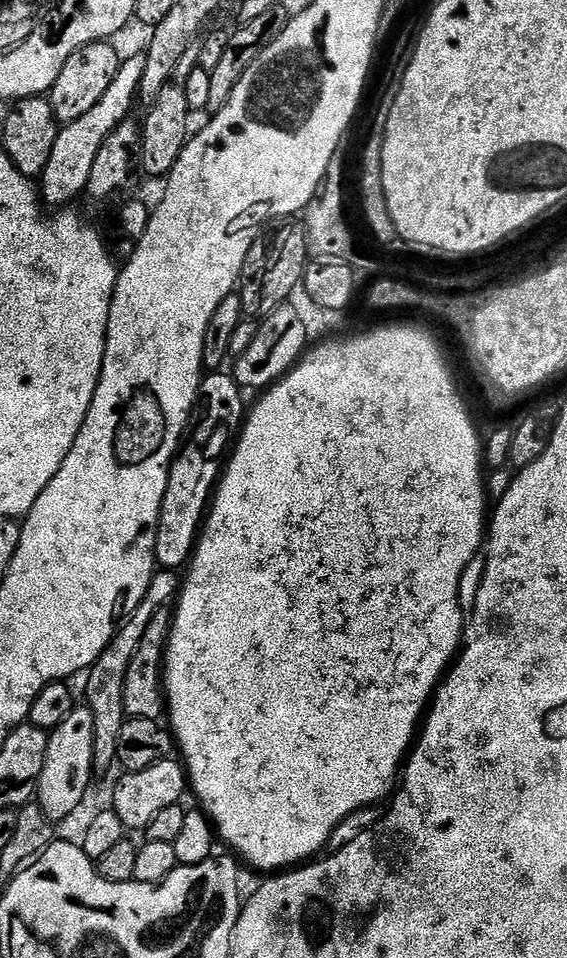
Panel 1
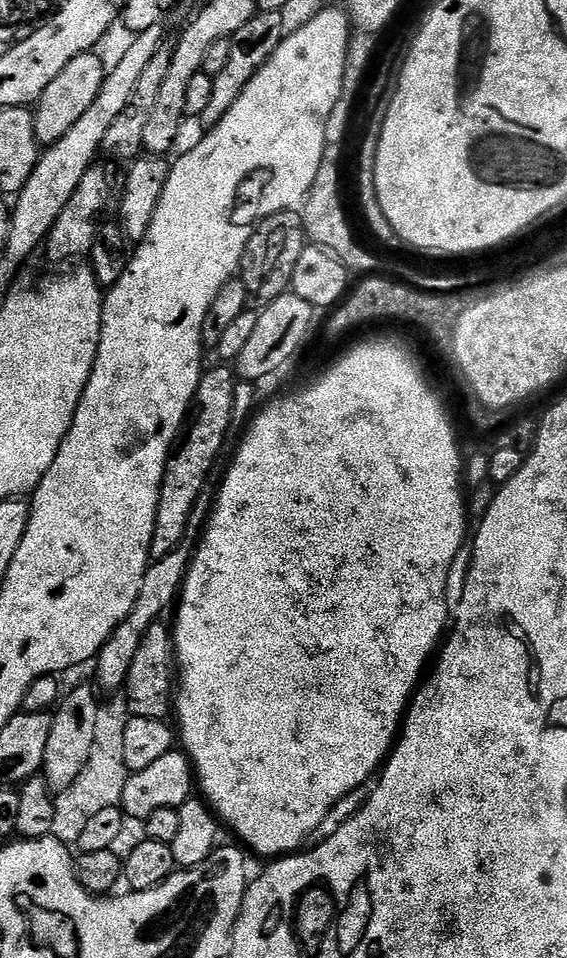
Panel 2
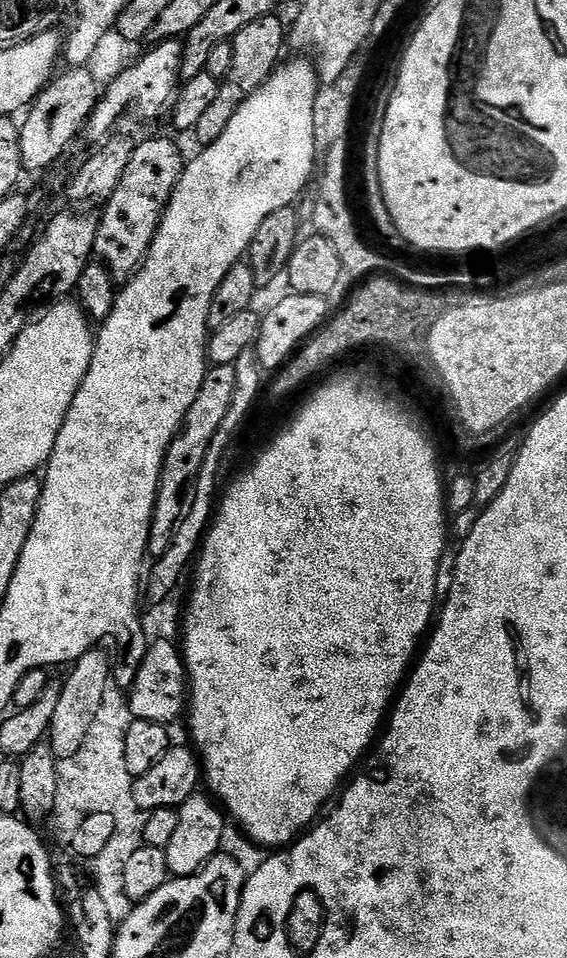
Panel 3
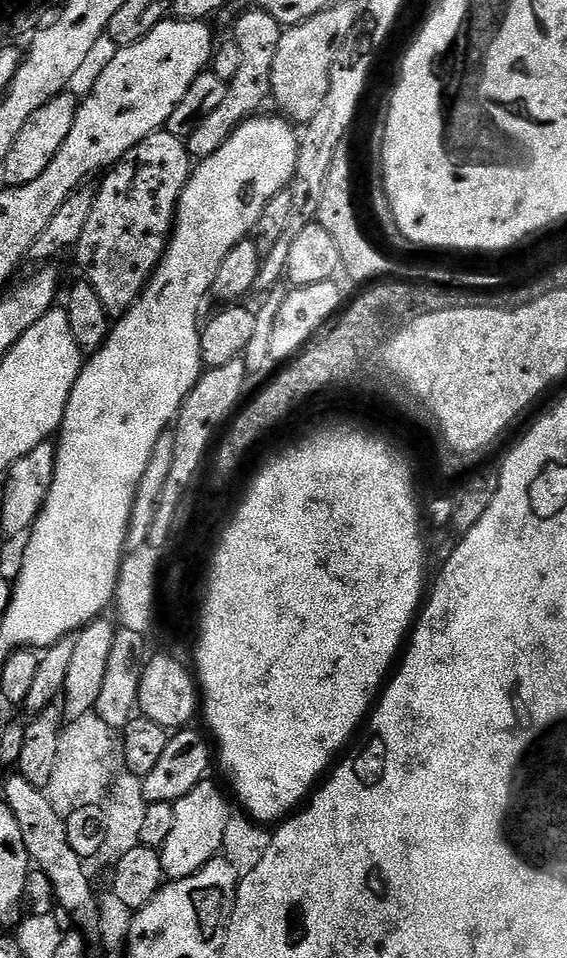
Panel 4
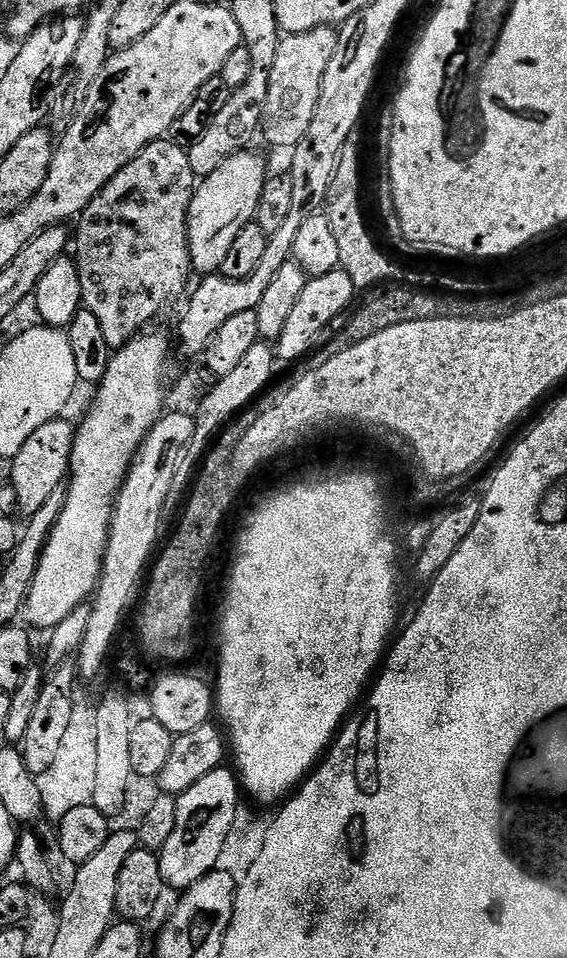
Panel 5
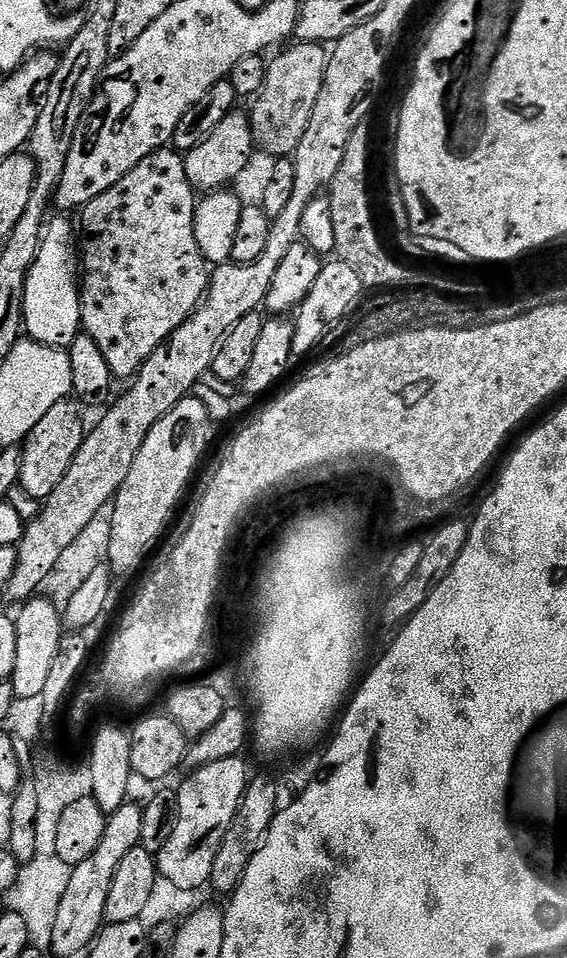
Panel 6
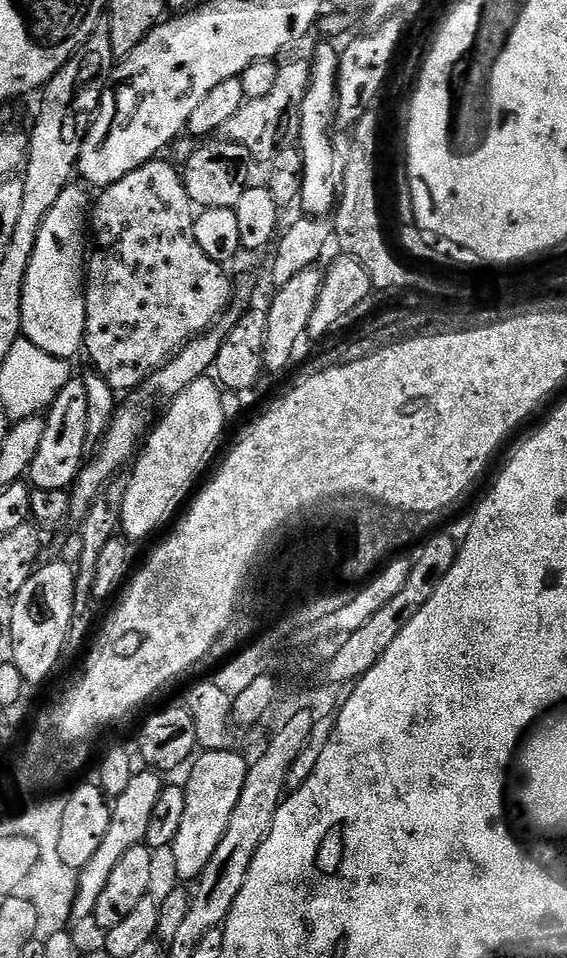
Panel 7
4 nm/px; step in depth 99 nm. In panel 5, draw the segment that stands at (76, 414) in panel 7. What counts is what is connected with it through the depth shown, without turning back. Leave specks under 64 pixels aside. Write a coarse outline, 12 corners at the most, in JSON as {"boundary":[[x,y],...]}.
{"boundary":[[38,426],[11,457],[17,509],[36,513],[69,479],[76,428]]}

